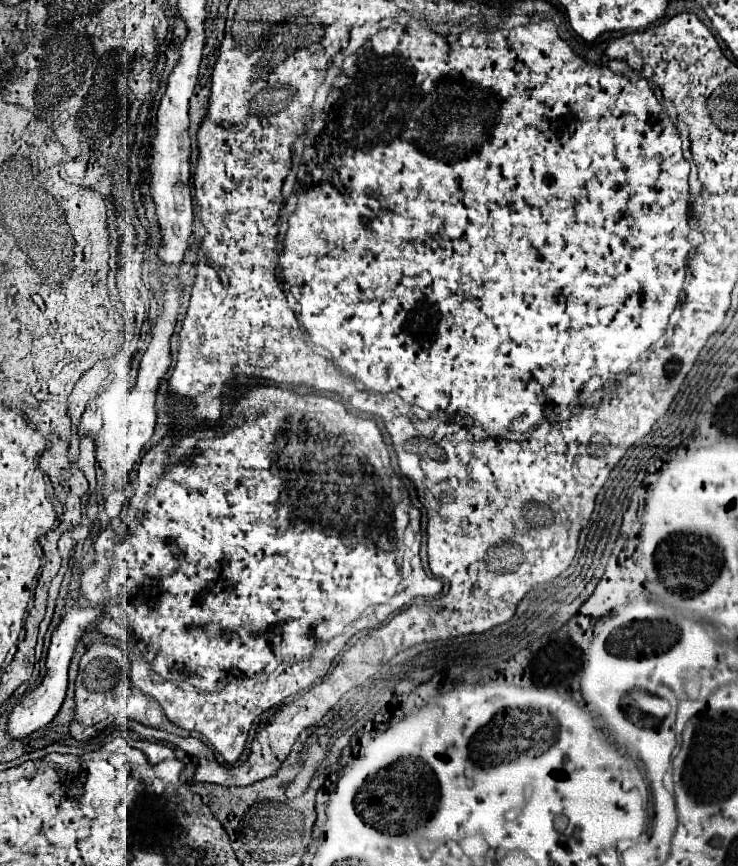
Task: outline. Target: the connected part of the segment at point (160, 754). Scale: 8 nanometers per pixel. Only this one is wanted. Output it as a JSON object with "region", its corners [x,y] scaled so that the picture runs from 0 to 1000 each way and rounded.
{"region":[[[180,853],[178,860],[180,860],[183,865],[188,865],[188,867],[194,867],[196,874],[199,874],[199,879],[202,879],[205,883],[213,883],[213,881],[221,879],[221,876],[237,874],[232,863],[218,860],[218,858],[210,858],[210,856],[183,856],[183,853]]]}

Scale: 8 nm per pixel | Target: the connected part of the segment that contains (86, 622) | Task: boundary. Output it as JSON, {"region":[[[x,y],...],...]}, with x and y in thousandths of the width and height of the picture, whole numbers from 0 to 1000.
{"region":[[[96,701],[93,706],[88,706],[85,710],[85,717],[83,722],[77,724],[77,729],[72,731],[72,738],[69,738],[69,745],[66,745],[66,752],[64,752],[64,766],[61,766],[61,782],[58,786],[42,798],[37,800],[15,821],[12,830],[9,830],[9,851],[15,856],[23,856],[23,853],[31,853],[37,849],[42,849],[45,844],[61,839],[64,835],[72,833],[72,828],[77,826],[85,807],[88,807],[88,800],[91,800],[91,773],[93,773],[93,766],[96,766],[96,756],[99,756],[99,749],[104,745],[104,740],[110,738],[110,733],[115,731],[115,726],[137,710],[134,703],[107,703],[107,701]]]}

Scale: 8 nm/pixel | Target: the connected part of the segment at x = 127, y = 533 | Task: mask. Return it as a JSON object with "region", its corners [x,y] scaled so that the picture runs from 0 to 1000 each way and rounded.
{"region":[[[364,440],[332,442],[327,463],[316,468],[310,479],[294,491],[286,491],[283,495],[262,495],[243,509],[234,509],[234,502],[224,505],[191,528],[186,565],[169,581],[161,597],[153,599],[126,627],[129,650],[110,662],[107,685],[140,703],[140,715],[129,724],[137,733],[140,724],[175,724],[175,736],[164,738],[164,742],[176,745],[178,789],[194,800],[213,800],[210,807],[218,812],[224,828],[234,837],[272,846],[305,876],[305,881],[316,883],[332,863],[343,833],[362,819],[383,812],[389,805],[402,803],[408,796],[416,796],[430,784],[440,782],[451,766],[449,759],[457,759],[457,754],[462,754],[481,731],[508,726],[554,694],[565,689],[589,689],[598,682],[598,669],[581,666],[568,645],[568,599],[570,590],[557,581],[551,560],[535,546],[527,530],[527,518],[505,484],[481,482],[465,470],[465,465],[446,458],[405,456],[397,449],[367,445]]]}

